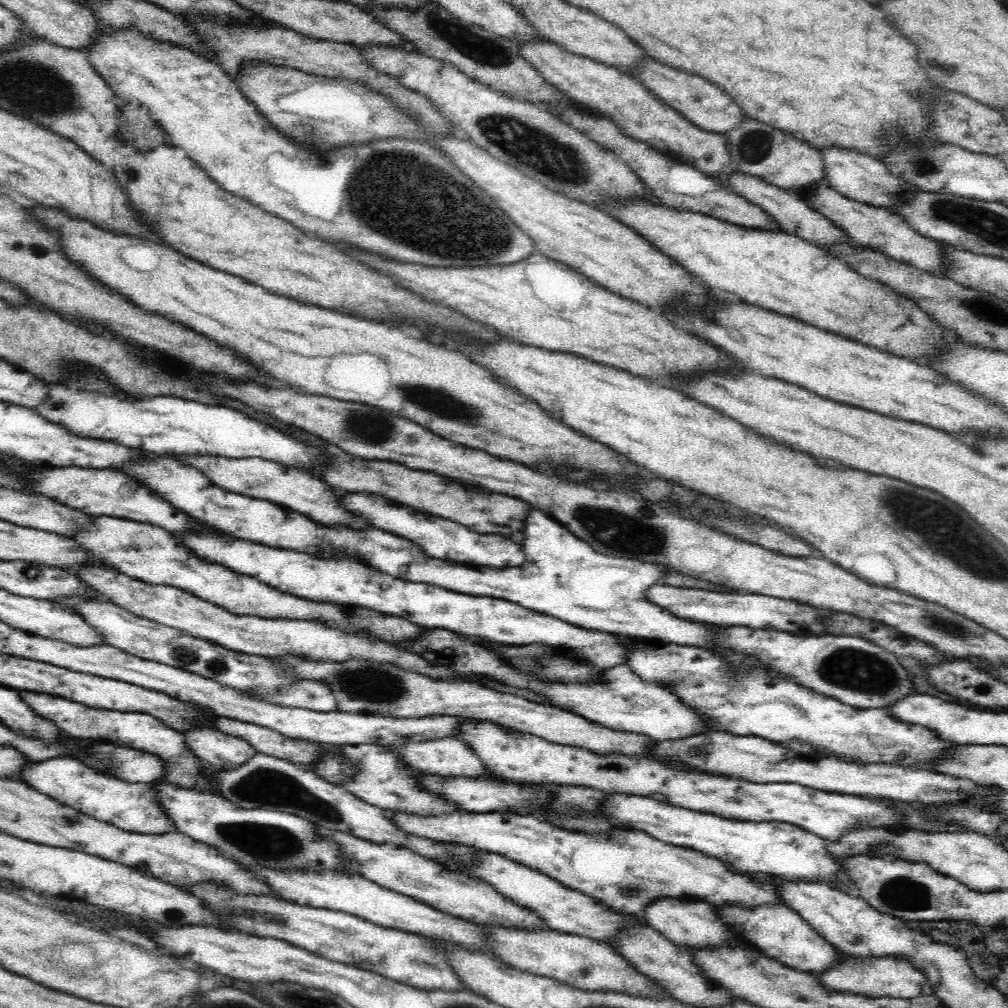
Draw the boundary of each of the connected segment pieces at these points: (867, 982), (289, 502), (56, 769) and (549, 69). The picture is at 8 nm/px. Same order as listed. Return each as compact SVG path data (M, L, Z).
M885 956L882 958L848 957L845 961L830 968L830 972L814 975L822 985L832 991L850 991L864 997L891 997L912 999L920 995L932 995L933 989L910 961L900 957Z
M169 452L161 456L166 459L176 459L182 465L198 469L202 475L206 476L206 479L226 492L268 500L286 507L290 511L298 512L312 519L314 523L330 527L342 525L342 527L352 529L367 527L367 521L364 518L353 516L339 504L339 500L326 489L328 485L321 478L288 465L256 457L234 459L211 454L169 454Z
M54 757L37 763L28 763L22 782L82 814L113 824L126 832L161 835L177 830L173 820L157 801L158 782L126 782L93 772L74 757Z
M546 38L516 41L520 55L534 67L542 79L565 93L572 101L592 112L609 116L626 135L648 143L654 150L680 164L692 165L717 178L738 170L727 152L724 135L706 132L686 120L672 107L662 103L646 87L616 67L566 51Z

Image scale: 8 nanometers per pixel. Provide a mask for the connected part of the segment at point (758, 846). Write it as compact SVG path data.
M612 794L605 804L609 819L614 824L623 824L674 846L692 848L728 864L740 873L762 873L782 881L818 881L818 883L838 883L845 873L840 864L825 845L825 839L812 834L795 824L781 820L728 820L712 813L703 813L676 807L666 802L640 795Z

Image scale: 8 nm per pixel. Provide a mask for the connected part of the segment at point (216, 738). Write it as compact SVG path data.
M196 727L183 735L187 747L205 764L219 772L236 770L256 754L244 739L226 735L211 727Z

